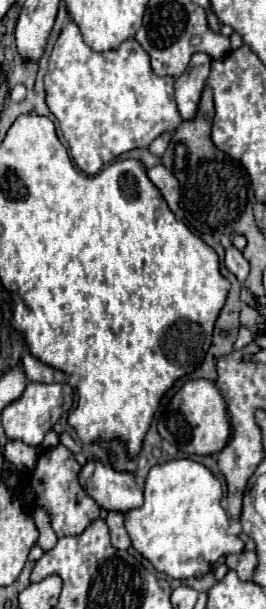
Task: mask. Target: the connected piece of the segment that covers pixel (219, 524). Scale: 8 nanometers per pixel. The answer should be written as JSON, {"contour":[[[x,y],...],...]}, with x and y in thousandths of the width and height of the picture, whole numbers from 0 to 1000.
{"contour":[[[643,754],[583,764],[545,790],[545,826],[470,842],[470,865],[500,898],[643,951],[756,951],[823,915],[906,908],[914,888],[861,872],[853,839],[831,833],[838,803],[816,783],[718,754]]]}

